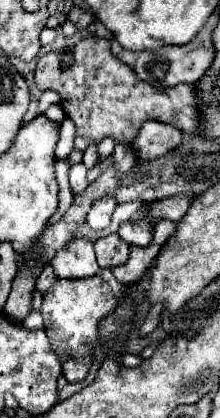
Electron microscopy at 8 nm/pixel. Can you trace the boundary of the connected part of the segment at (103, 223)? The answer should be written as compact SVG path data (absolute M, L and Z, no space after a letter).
M102 195L100 199L96 199L88 211L88 217L86 217L86 223L92 227L92 229L104 229L110 225L110 217L114 213L114 207L116 207L116 197L114 195Z

